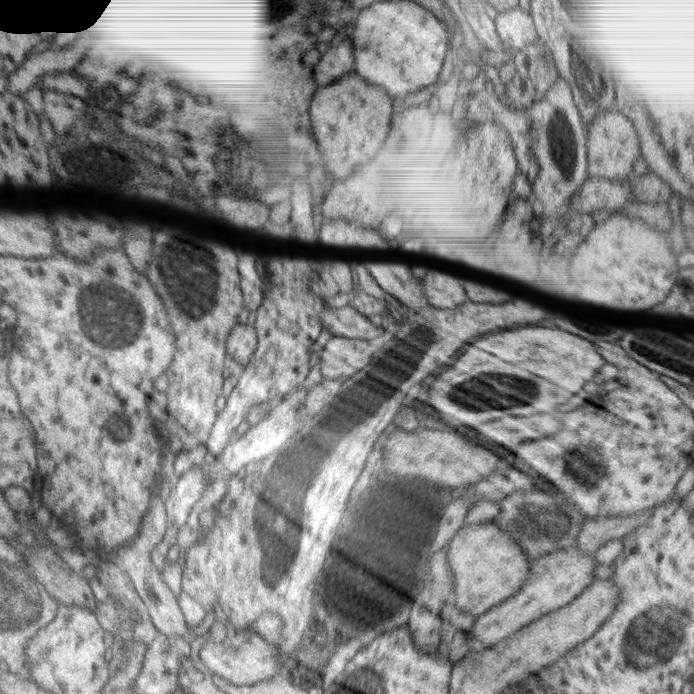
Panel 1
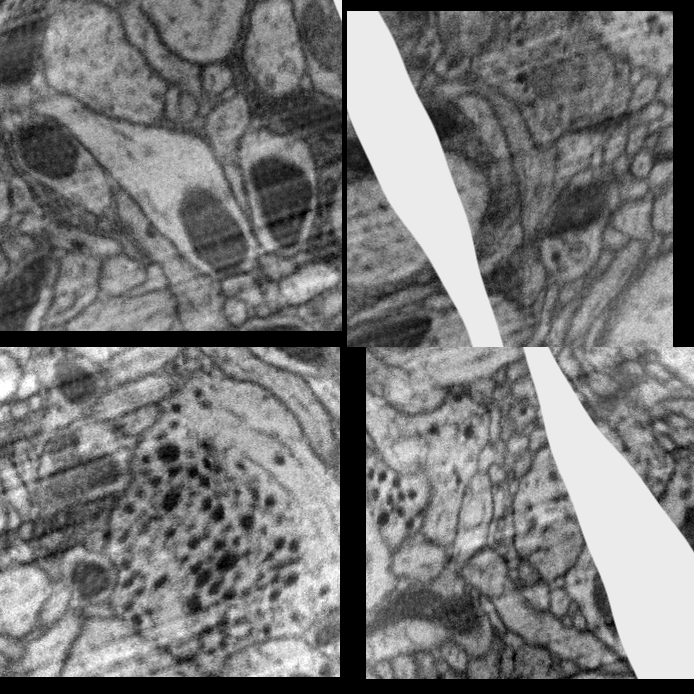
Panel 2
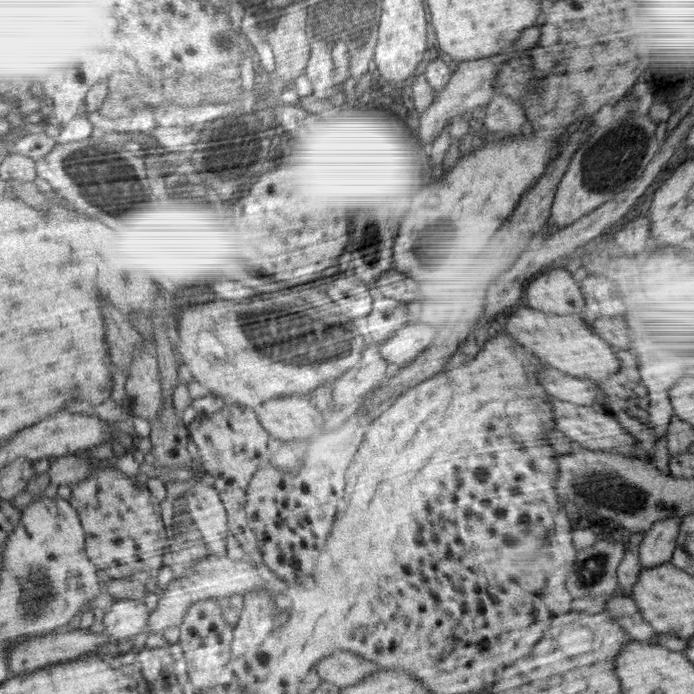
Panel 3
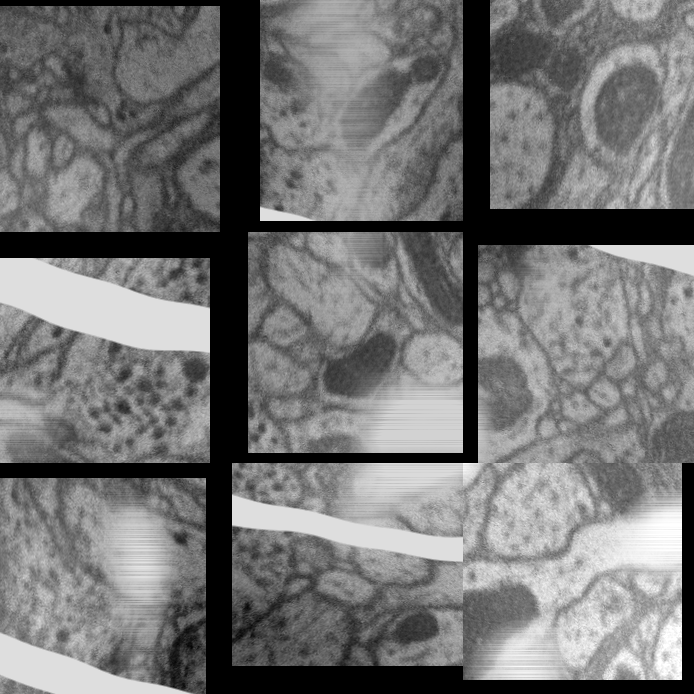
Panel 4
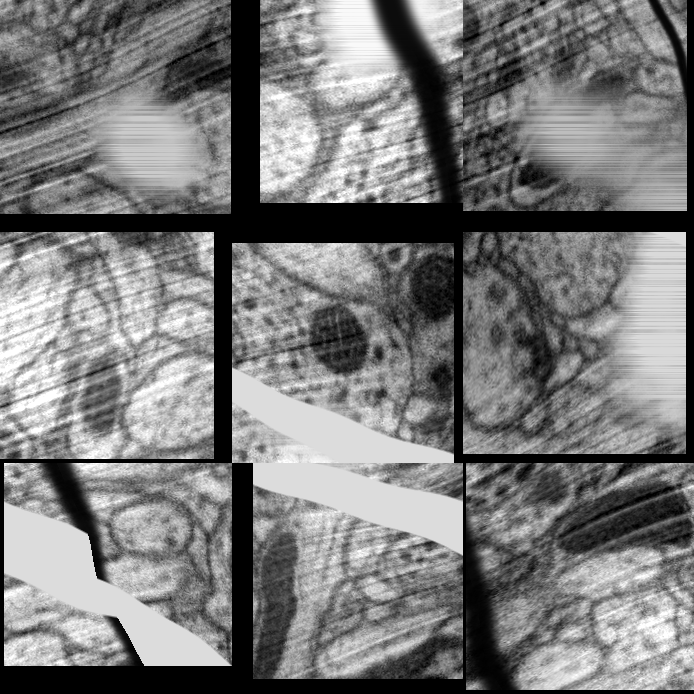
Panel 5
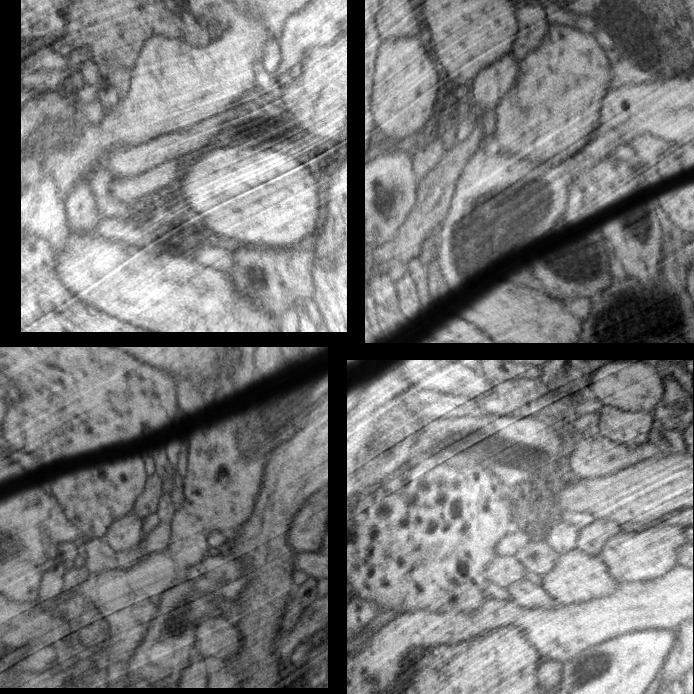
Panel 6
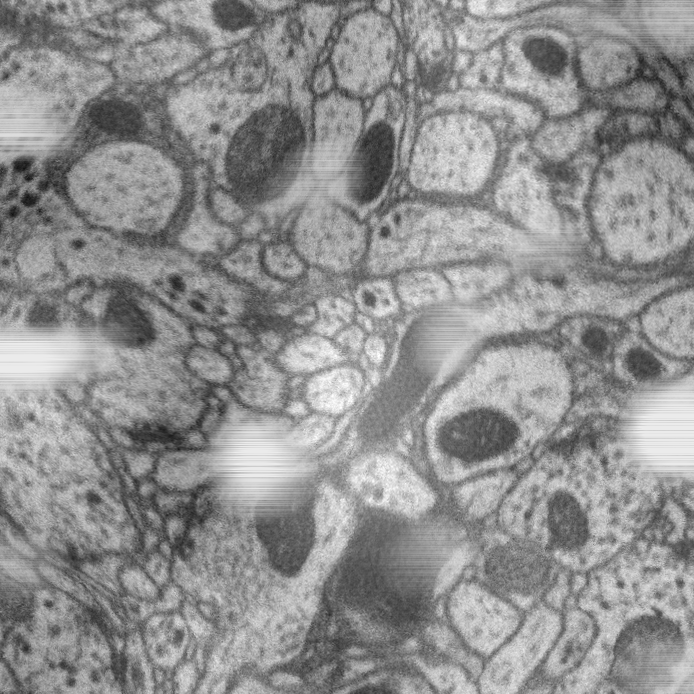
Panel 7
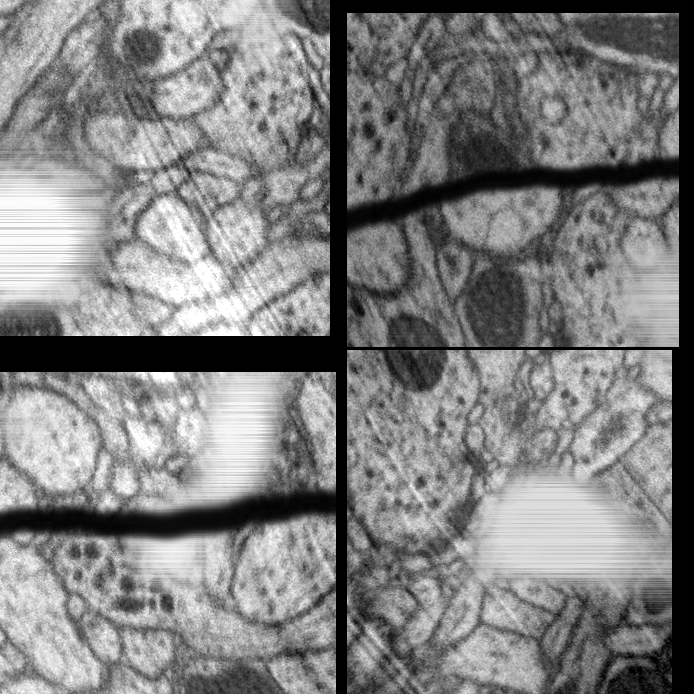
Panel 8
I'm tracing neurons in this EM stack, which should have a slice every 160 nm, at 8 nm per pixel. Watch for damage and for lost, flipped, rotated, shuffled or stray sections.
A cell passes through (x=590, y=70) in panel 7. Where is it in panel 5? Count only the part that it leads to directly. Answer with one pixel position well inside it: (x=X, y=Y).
(x=183, y=319)

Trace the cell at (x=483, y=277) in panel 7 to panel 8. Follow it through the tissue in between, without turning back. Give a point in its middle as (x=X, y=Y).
(x=147, y=653)

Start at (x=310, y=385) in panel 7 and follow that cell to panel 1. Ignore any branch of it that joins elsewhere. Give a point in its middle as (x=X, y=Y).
(x=341, y=358)

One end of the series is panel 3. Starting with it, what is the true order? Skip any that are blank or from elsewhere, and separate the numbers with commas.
3, 2, 4, 6, 5, 8, 1, 7

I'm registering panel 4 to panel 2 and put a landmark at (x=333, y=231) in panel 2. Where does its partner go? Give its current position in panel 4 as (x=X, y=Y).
(x=573, y=176)

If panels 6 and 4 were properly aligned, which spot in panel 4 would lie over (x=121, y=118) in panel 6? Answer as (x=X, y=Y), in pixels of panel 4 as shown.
(x=96, y=105)

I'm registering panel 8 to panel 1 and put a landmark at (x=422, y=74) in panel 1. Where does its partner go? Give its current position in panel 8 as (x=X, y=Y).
(x=57, y=477)

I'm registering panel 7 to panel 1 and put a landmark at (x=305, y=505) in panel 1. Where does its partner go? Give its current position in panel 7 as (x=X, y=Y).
(x=321, y=519)

